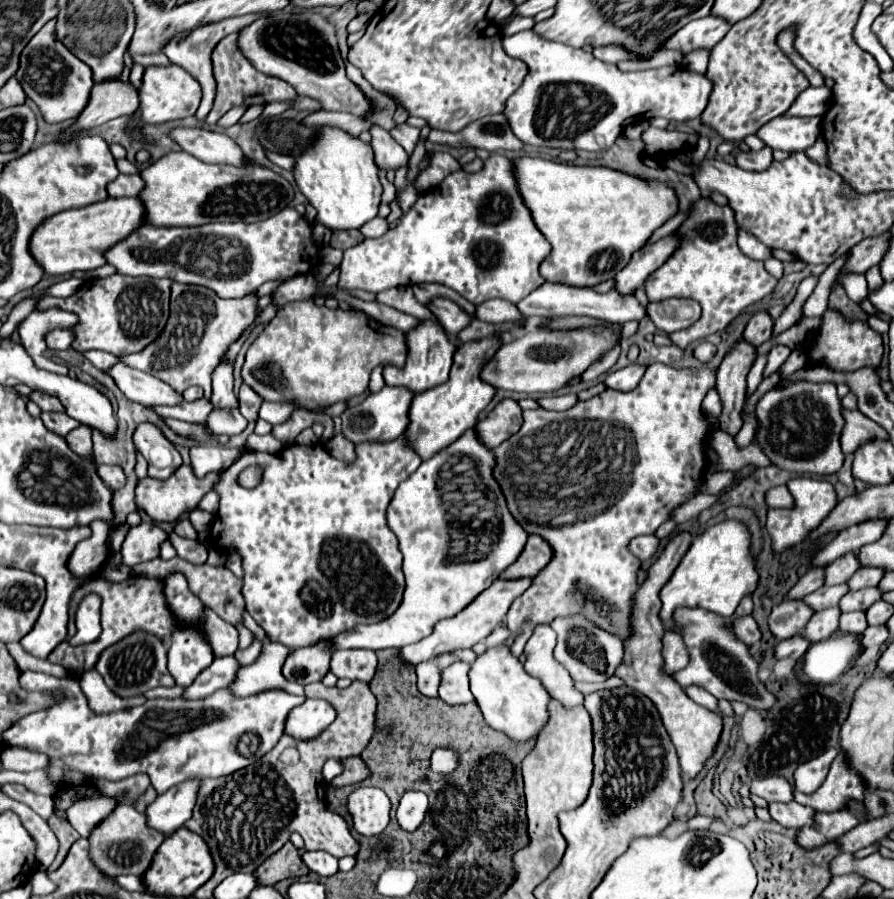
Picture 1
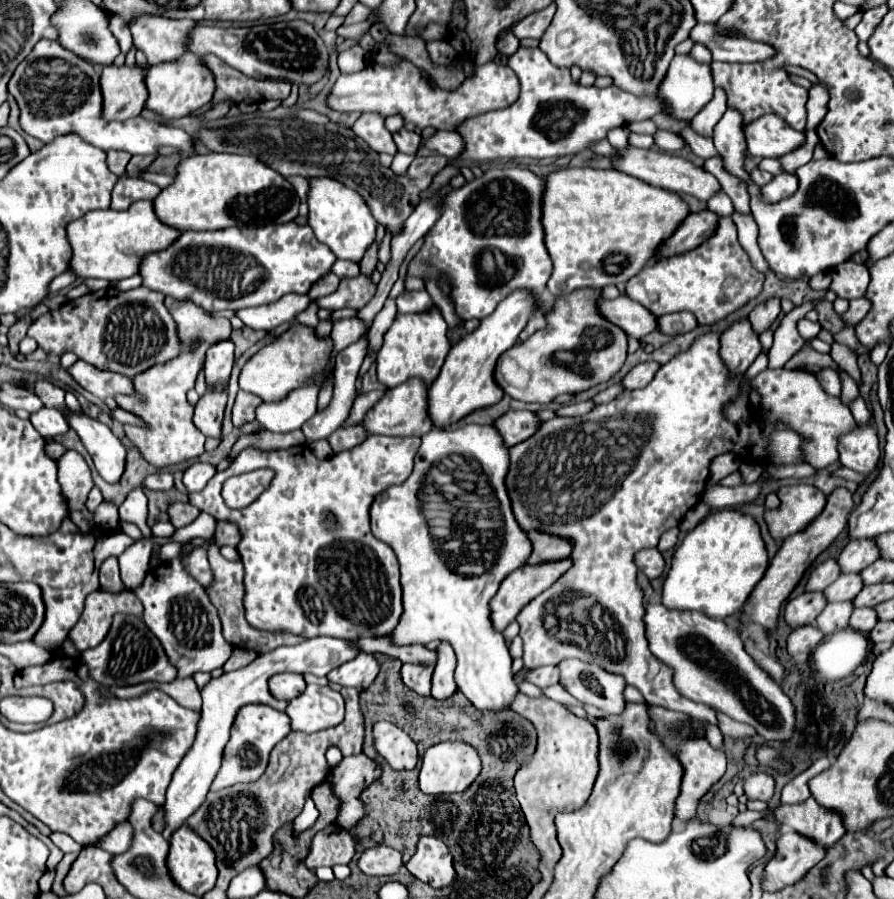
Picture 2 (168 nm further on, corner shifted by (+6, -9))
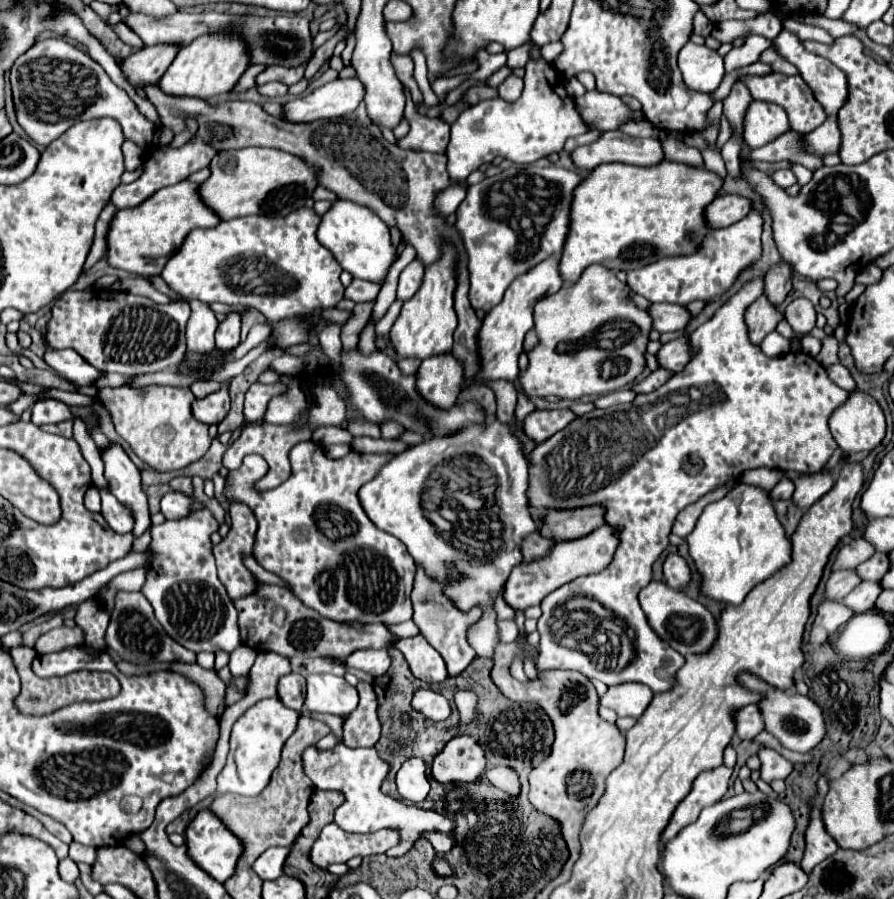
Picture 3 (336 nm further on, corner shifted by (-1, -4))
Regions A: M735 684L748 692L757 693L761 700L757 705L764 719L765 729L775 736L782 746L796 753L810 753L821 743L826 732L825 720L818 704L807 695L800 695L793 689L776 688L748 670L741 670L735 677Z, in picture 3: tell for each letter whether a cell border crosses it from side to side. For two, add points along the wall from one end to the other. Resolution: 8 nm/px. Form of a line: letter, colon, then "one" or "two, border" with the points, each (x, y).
A: one

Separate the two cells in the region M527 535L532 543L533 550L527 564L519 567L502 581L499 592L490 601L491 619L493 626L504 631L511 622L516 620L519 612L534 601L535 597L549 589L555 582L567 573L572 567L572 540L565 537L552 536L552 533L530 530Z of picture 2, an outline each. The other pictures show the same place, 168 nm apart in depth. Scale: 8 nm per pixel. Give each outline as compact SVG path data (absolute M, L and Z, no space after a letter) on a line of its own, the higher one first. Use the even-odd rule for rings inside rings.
M530 530L527 535L533 550L527 564L543 563L545 561L559 561L571 556L573 542L565 537L552 536L552 533Z
M568 556L566 559L559 559L559 561L545 561L543 563L525 564L519 567L513 573L502 581L499 592L490 601L491 619L493 626L499 630L504 631L511 622L516 620L519 612L527 606L527 604L534 601L535 597L549 589L555 582L567 573L567 570L572 567L572 557Z

